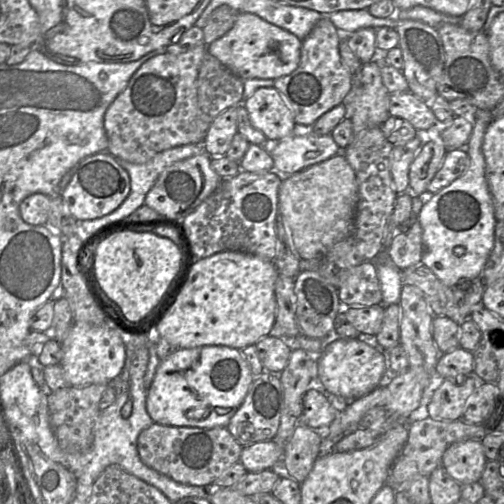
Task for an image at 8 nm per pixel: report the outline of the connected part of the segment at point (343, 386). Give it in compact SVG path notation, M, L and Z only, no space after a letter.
M341 338L322 347L317 364L318 379L328 392L355 401L378 387L387 368L387 356L379 346L370 346L353 338Z

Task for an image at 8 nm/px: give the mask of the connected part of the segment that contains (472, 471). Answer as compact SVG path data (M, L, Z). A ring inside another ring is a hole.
M479 440L452 444L443 454L441 466L460 485L480 482L486 462Z

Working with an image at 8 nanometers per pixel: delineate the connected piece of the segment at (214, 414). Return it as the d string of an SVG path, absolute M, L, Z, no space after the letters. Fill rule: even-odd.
M224 345L177 349L160 361L151 386L147 390L146 409L154 423L165 426L201 429L227 427L244 401L253 380L254 376L241 350Z

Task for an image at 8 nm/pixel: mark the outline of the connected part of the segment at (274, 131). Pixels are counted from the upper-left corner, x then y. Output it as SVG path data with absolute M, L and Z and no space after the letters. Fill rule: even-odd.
M274 87L258 88L242 105L247 110L251 124L261 131L266 139L282 140L293 134L296 125L285 97Z

